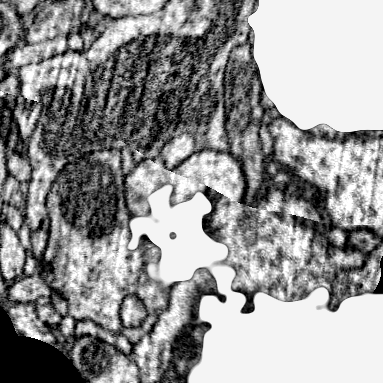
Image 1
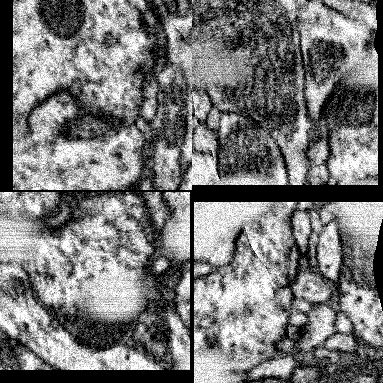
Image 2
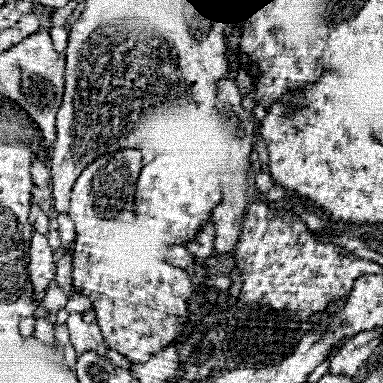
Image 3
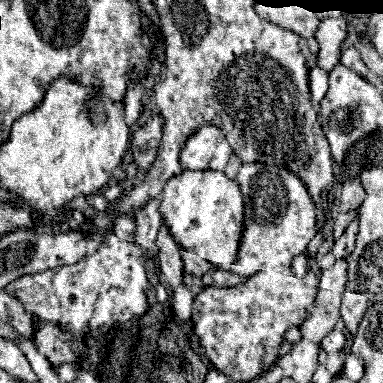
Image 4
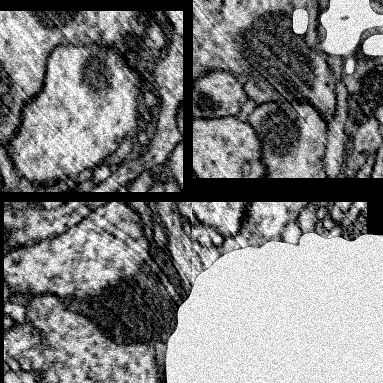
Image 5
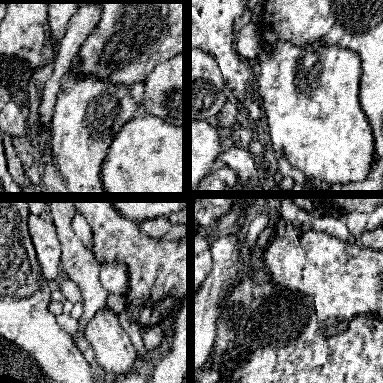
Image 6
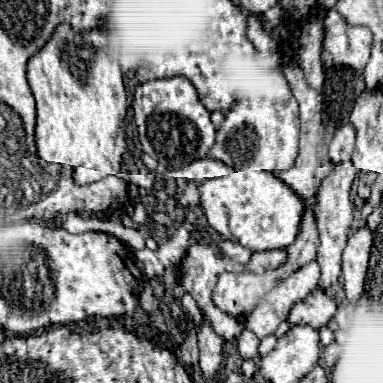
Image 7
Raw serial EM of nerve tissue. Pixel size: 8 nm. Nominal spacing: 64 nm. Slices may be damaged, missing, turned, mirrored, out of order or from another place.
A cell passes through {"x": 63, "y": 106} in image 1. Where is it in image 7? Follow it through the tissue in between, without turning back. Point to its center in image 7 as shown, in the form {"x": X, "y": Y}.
{"x": 350, "y": 45}

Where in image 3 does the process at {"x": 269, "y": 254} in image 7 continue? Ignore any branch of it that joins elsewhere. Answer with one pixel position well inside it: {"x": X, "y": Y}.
{"x": 176, "y": 255}

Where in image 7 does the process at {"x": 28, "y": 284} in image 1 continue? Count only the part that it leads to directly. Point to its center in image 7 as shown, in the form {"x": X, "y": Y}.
{"x": 319, "y": 310}

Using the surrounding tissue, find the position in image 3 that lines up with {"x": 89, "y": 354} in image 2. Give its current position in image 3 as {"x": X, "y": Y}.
{"x": 281, "y": 365}

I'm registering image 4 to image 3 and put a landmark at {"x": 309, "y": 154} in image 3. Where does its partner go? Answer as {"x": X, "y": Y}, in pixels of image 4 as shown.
{"x": 74, "y": 156}

